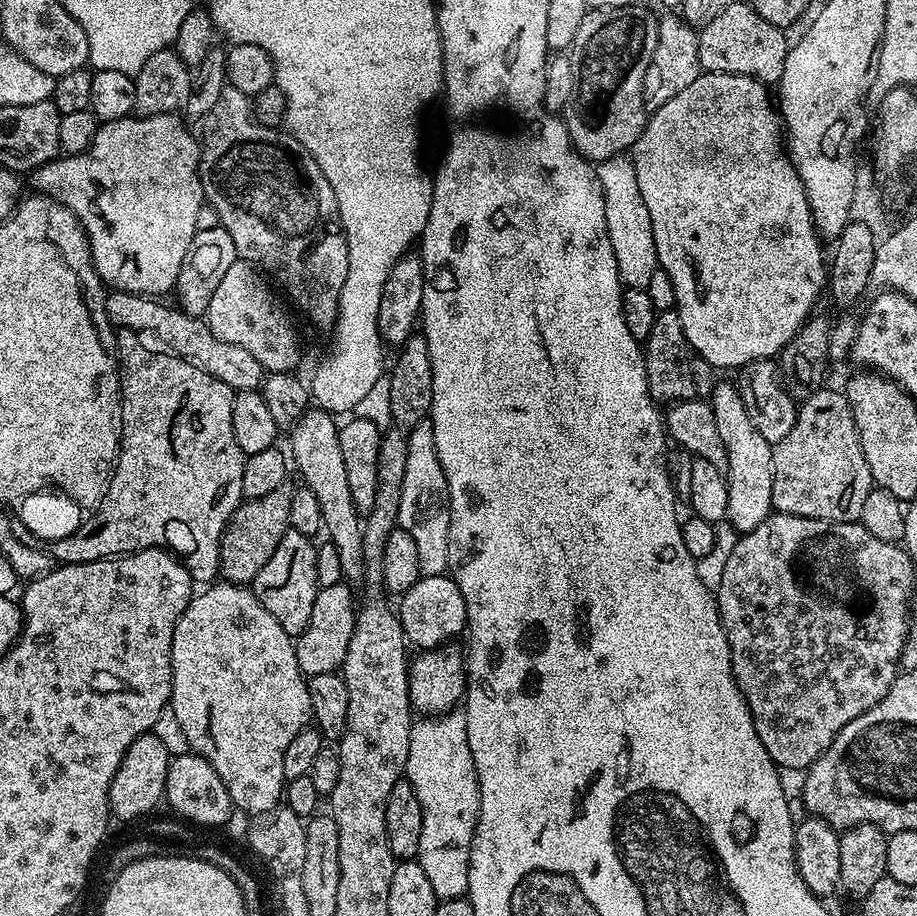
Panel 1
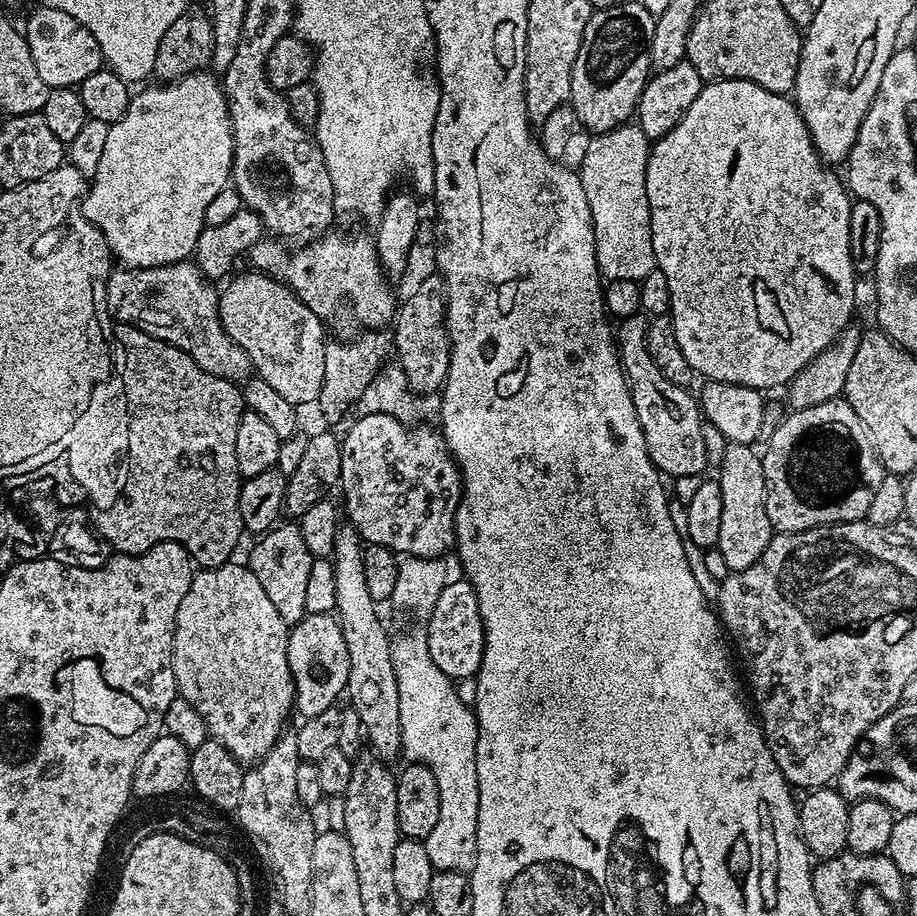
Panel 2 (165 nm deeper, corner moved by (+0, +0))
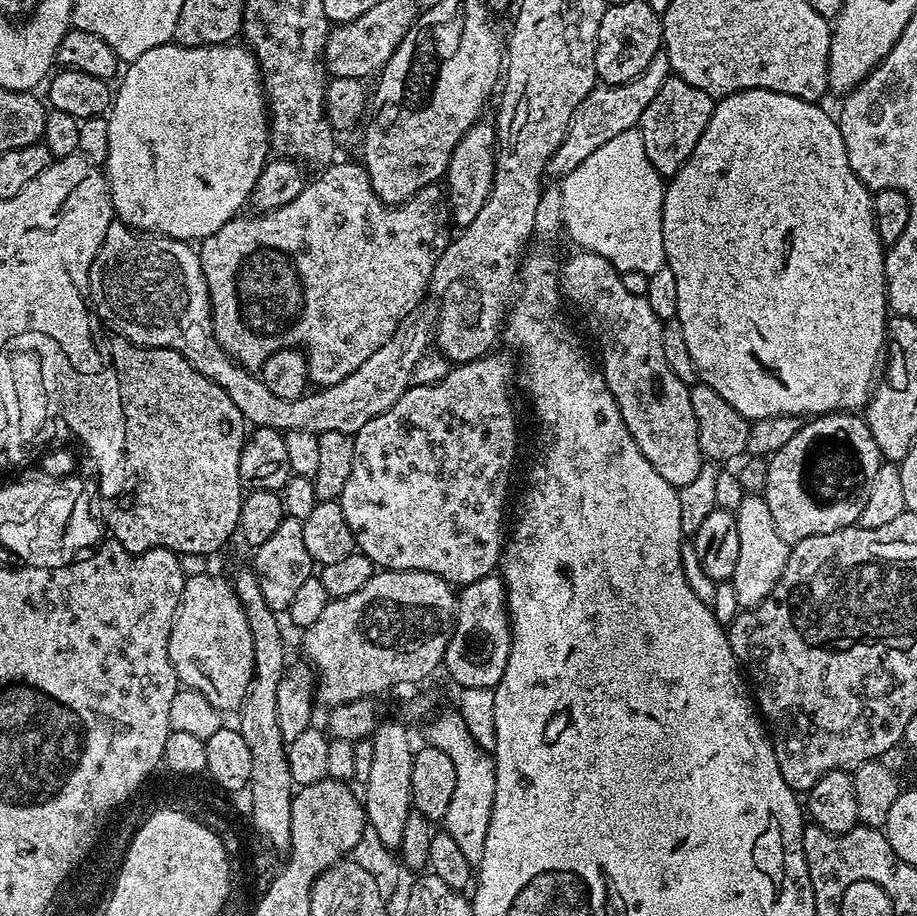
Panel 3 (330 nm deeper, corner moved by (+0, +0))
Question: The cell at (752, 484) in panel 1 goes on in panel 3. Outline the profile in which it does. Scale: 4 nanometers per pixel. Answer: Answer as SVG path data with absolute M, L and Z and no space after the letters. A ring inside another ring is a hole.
M744 494L734 515L738 526L738 566L734 566L731 582L737 591L739 607L757 608L772 593L778 578L782 578L790 545L784 541L782 534L778 534L770 506L766 506L763 495Z

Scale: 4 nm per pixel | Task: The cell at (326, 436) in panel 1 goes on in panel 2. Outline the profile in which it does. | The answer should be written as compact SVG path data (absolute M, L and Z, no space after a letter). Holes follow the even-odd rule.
M341 523L334 538L334 550L330 557L334 566L334 594L338 594L335 615L346 638L346 650L350 650L350 678L346 689L350 706L358 714L364 727L364 736L372 743L371 751L379 759L392 762L402 752L402 722L398 714L398 678L394 674L389 629L384 629L380 616L376 613L378 602L370 598L366 587L366 574L362 571L364 544L356 533L356 527Z

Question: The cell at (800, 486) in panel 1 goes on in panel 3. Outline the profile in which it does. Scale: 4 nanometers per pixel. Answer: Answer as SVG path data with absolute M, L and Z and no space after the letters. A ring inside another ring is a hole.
M837 410L801 423L798 434L768 460L768 477L762 495L766 506L770 506L778 534L791 546L802 538L853 527L859 521L862 506L866 506L866 498L870 498L870 482L874 482L881 463L878 442L874 442L874 434L870 434L863 415Z

